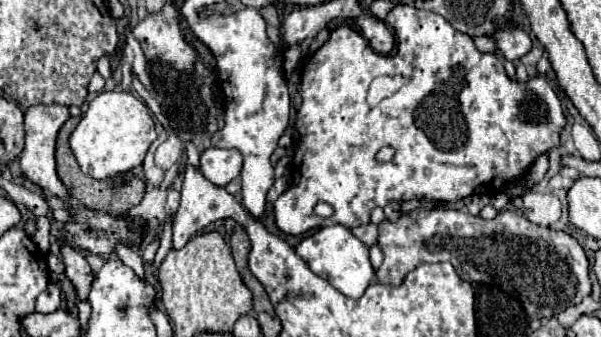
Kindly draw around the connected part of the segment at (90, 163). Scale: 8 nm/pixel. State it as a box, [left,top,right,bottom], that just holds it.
[69,91,155,179]

